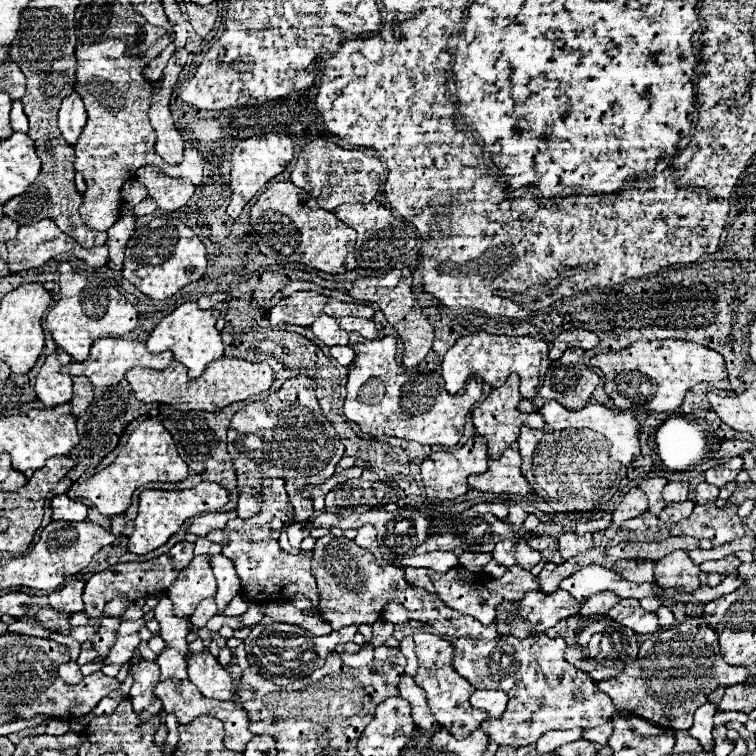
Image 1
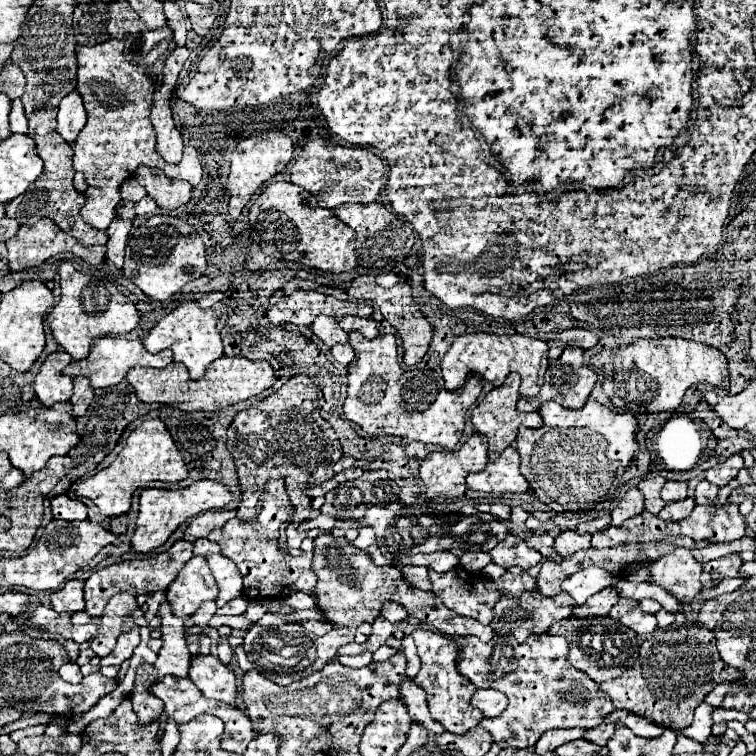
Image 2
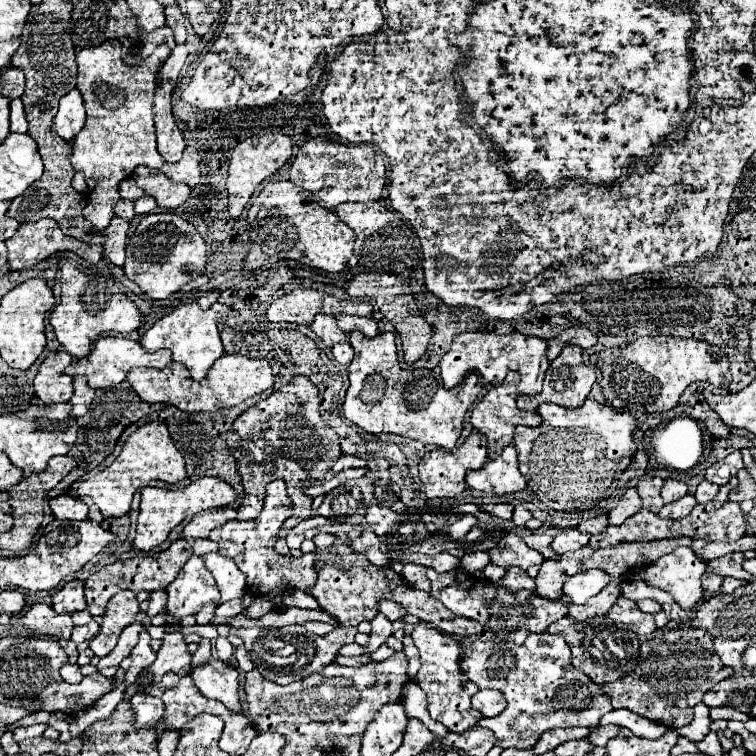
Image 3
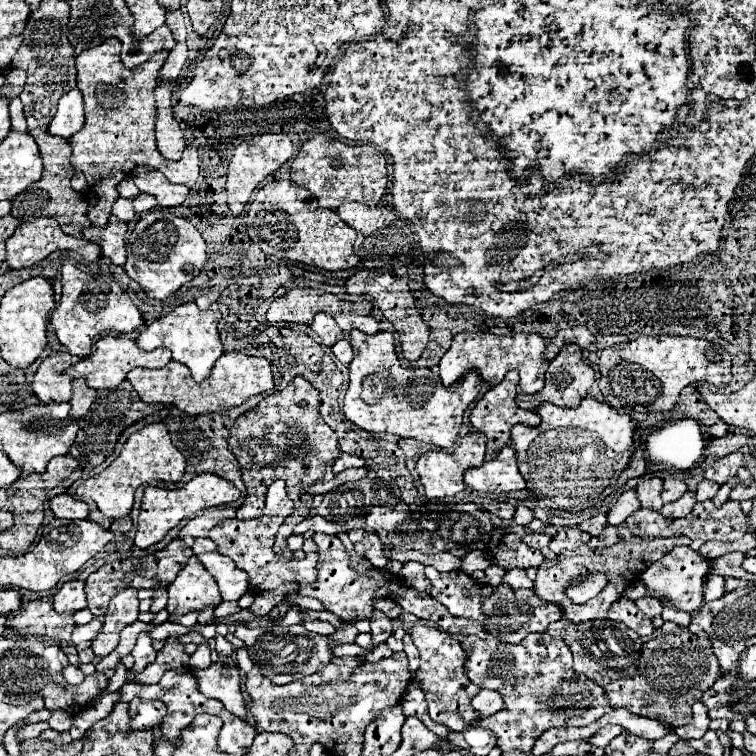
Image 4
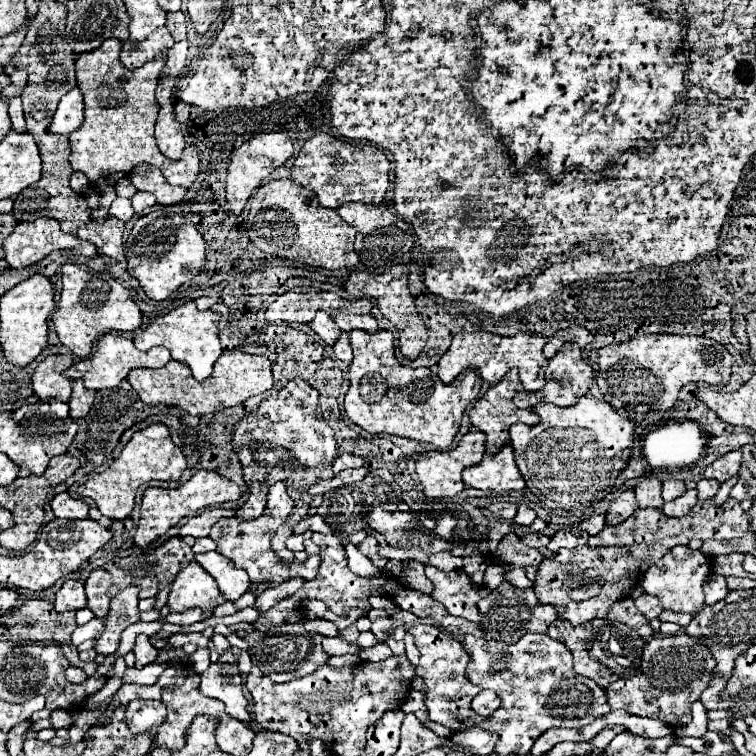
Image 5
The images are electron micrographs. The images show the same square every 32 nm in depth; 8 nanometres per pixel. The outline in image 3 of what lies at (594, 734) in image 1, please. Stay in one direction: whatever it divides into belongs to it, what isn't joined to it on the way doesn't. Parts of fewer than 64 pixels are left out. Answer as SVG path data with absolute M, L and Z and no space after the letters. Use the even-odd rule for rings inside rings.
M612 724L600 726L600 728L592 730L592 732L586 736L586 740L592 742L592 744L596 744L596 746L606 746L606 742L608 742L610 738L614 738L618 730L620 730L620 728L618 728L618 726L612 726Z

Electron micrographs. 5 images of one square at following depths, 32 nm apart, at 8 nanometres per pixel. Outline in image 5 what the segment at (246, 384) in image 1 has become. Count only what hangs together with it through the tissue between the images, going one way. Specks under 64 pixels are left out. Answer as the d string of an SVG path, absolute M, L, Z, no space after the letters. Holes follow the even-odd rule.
M226 350L218 358L212 376L206 378L204 382L196 382L190 374L190 368L176 360L170 360L160 370L134 368L128 374L128 382L138 392L140 400L146 404L172 404L192 416L200 416L200 414L218 412L230 406L238 406L246 402L250 396L268 392L272 388L272 362L266 356L252 356L238 350L232 350L232 352Z

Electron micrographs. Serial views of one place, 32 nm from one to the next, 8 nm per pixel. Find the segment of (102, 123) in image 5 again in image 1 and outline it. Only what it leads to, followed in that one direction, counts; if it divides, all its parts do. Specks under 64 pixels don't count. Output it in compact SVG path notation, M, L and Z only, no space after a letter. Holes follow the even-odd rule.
M162 36L154 44L154 52L148 52L146 58L134 58L126 54L126 44L122 40L104 40L98 44L82 44L76 48L76 86L74 90L80 94L86 112L88 112L88 124L78 140L76 148L76 162L74 168L84 176L88 188L82 194L84 202L80 206L80 216L84 224L92 230L108 230L118 218L120 218L120 188L126 180L134 178L136 170L144 166L144 152L154 150L154 138L152 138L152 126L148 120L148 108L150 108L150 96L152 96L152 84L142 76L144 66L156 58L168 44L172 42L172 36Z

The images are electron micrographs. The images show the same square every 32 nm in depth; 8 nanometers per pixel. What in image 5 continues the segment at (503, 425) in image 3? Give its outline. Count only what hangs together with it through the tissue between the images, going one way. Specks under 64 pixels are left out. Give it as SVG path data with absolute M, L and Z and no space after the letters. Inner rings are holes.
M510 370L510 372L502 378L502 382L490 386L490 390L488 390L488 392L472 406L472 410L470 410L470 422L472 422L472 426L474 426L476 430L480 430L480 432L486 434L486 456L488 456L488 458L496 456L496 454L500 452L500 448L508 444L508 440L510 440L508 428L510 428L512 424L524 422L524 424L528 424L528 426L536 426L536 424L540 422L540 418L538 418L536 412L532 412L532 410L522 410L522 408L516 408L516 406L514 406L512 398L514 398L514 394L518 392L518 382L520 382L520 380L518 380L518 372L516 372L516 370Z

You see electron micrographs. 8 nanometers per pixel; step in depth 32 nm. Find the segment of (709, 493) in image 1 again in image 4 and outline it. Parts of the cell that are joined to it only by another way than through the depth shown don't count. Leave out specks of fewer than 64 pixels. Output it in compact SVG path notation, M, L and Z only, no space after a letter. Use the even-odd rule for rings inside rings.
M702 480L700 484L698 484L698 490L696 490L696 498L698 498L698 502L704 502L704 500L710 500L710 498L714 498L716 496L716 492L718 492L718 484L712 484L710 480Z

